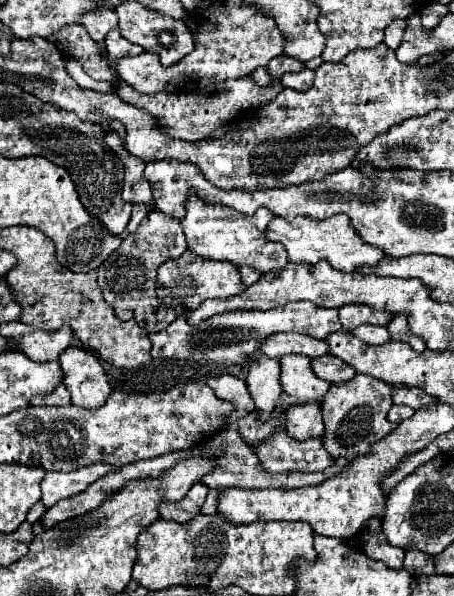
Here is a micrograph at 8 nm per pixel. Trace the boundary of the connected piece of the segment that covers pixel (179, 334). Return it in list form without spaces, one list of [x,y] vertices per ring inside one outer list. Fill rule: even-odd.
[[[296,301],[268,311],[228,311],[228,313],[212,315],[210,319],[198,325],[190,325],[184,315],[178,315],[166,329],[150,333],[148,337],[152,341],[154,359],[212,361],[224,365],[240,365],[244,363],[244,359],[256,355],[260,343],[264,343],[270,335],[296,331],[310,335],[314,339],[326,339],[330,333],[338,329],[342,329],[338,321],[338,309],[326,309],[308,301]]]

